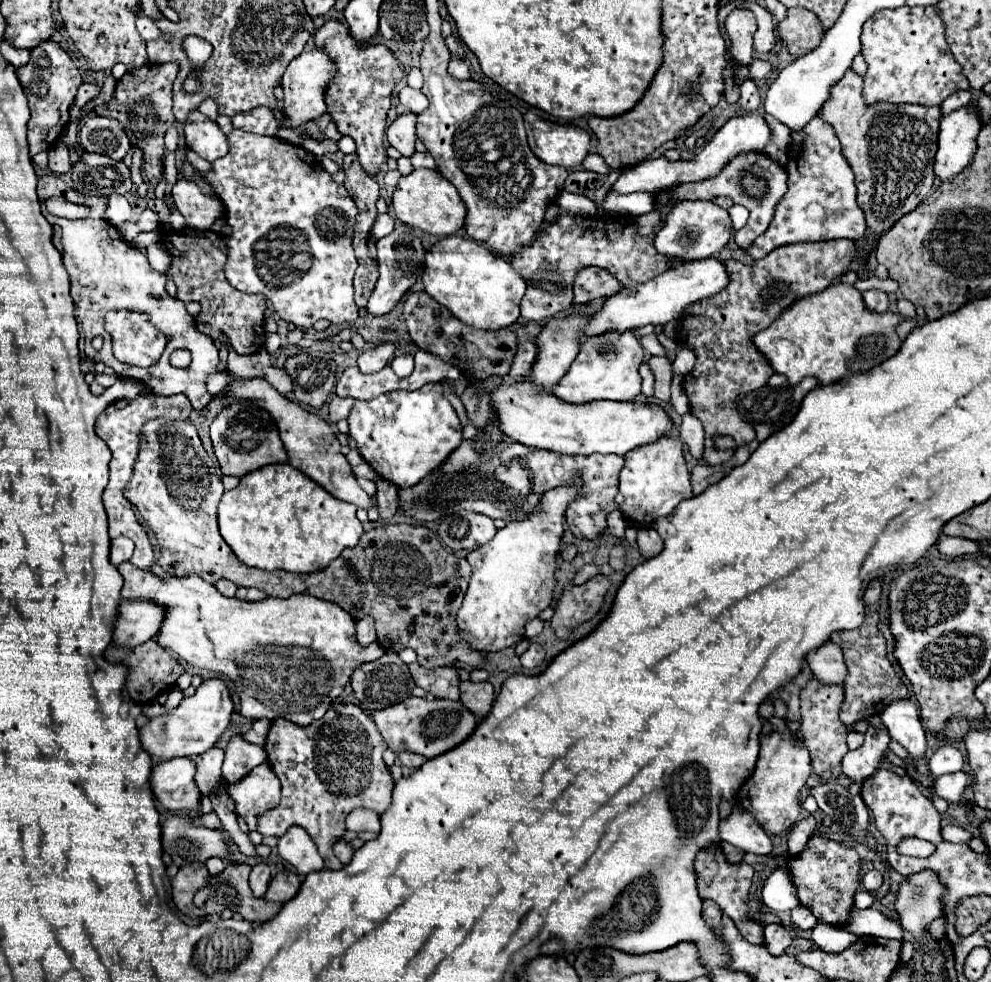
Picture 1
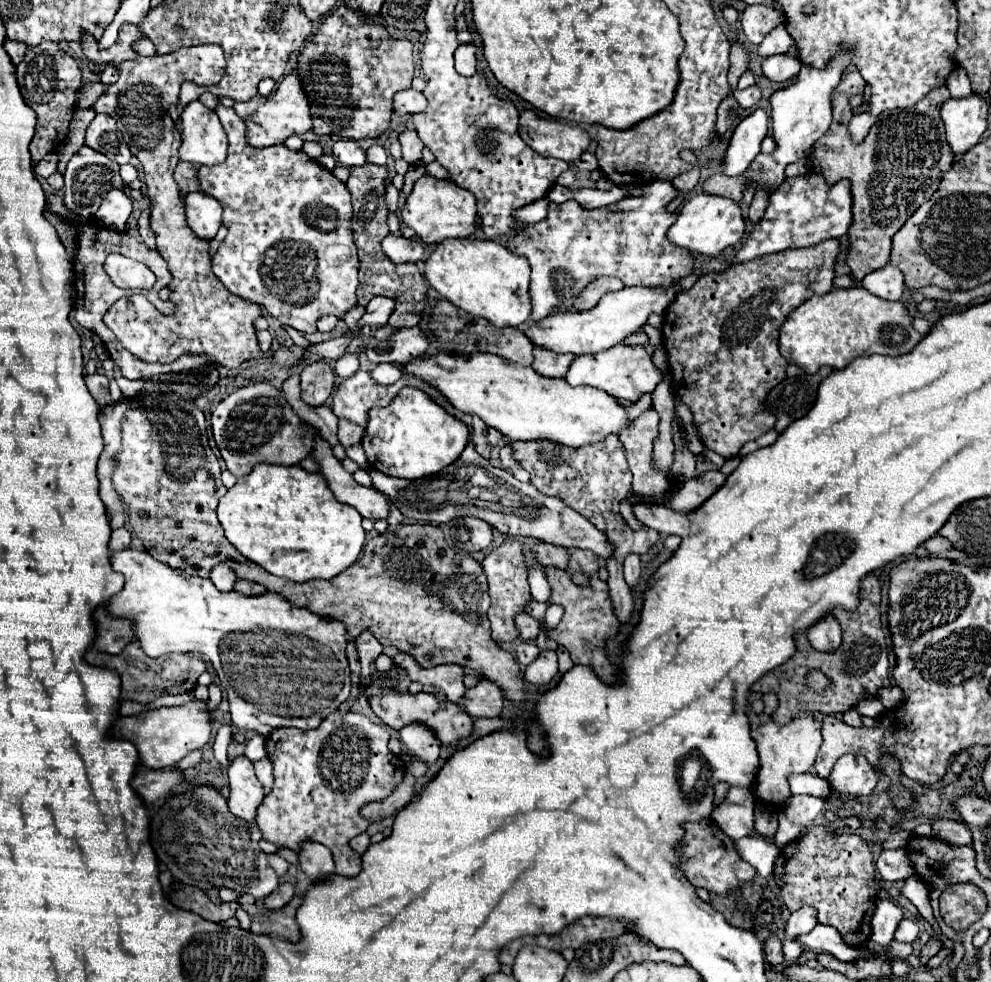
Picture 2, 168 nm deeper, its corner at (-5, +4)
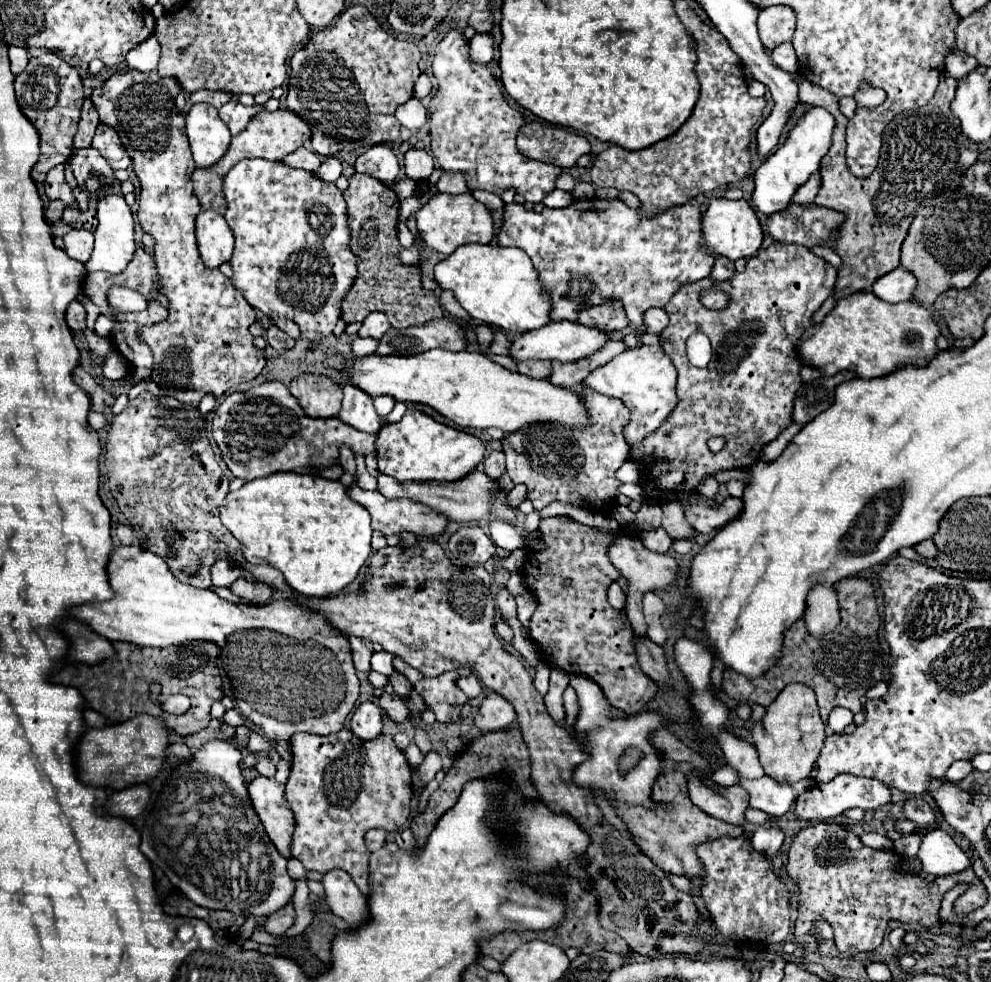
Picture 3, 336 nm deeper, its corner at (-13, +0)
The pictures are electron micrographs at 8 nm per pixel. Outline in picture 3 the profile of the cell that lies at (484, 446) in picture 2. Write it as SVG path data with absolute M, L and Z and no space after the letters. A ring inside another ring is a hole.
M490 451L490 455L484 459L484 471L492 477L492 479L500 479L506 471L504 467L504 453L498 451Z

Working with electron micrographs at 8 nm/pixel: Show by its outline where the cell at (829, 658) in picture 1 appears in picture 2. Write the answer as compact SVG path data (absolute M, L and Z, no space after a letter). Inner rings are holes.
M832 613L820 619L820 623L814 623L812 627L808 627L806 633L808 633L808 641L818 651L832 651L840 647L840 641L842 641L842 629L838 621L832 617Z

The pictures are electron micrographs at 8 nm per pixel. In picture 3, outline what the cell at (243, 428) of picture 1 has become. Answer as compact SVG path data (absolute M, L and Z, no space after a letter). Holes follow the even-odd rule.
M268 381L250 391L236 391L232 395L228 395L214 413L212 435L220 447L224 463L232 471L232 475L240 477L244 481L272 475L276 471L296 471L302 467L330 467L330 465L338 463L340 445L348 445L354 453L368 455L374 451L374 441L376 441L376 435L364 435L362 431L356 431L356 429L348 427L346 423L342 423L338 417L312 419L312 417L304 415L302 407L296 403L296 399L288 391L288 387L278 381Z

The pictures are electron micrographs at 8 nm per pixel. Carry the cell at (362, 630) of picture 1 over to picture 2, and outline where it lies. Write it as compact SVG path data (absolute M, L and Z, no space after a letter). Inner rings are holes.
M360 635L360 639L356 637L356 647L358 647L358 657L360 657L360 663L362 663L362 673L360 673L360 689L368 687L370 677L376 673L376 667L374 667L374 661L376 657L382 653L382 645L376 643L374 635Z

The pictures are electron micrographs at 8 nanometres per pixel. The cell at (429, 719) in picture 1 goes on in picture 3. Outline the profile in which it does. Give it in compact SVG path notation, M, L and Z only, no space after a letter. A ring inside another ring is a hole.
M382 693L380 699L378 699L378 705L384 709L384 713L396 721L396 723L402 723L408 719L408 707L404 707L404 703L400 699L394 699L392 695L388 693Z

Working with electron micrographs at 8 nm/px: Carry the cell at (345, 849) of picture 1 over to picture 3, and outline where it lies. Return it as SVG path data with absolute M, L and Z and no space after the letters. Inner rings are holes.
M372 829L372 831L366 833L364 841L366 841L366 847L368 847L370 851L378 851L378 849L384 845L384 841L386 841L386 831L382 831L382 829Z

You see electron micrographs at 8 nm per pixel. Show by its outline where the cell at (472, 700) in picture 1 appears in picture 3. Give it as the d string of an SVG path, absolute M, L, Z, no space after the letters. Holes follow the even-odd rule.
M488 693L474 717L474 725L480 731L496 731L508 727L516 719L514 707L498 693Z

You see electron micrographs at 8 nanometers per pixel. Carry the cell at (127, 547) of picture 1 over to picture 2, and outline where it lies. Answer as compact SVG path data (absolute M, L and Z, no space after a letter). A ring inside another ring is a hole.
M120 527L120 529L114 529L112 531L112 539L110 539L110 551L120 551L120 549L126 549L130 545L130 531L126 527Z

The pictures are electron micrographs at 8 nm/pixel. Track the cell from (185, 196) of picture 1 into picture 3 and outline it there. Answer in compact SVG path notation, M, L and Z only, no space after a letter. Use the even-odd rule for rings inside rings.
M200 211L196 217L196 239L206 267L218 267L232 257L234 237L226 219L216 211Z

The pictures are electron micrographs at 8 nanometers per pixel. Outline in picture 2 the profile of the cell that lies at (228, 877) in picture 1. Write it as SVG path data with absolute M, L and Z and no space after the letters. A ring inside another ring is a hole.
M242 895L238 903L252 919L252 929L250 929L252 933L272 935L272 937L280 937L280 939L288 939L288 941L300 941L300 929L296 923L296 909L302 903L302 897L294 897L280 911L266 909L264 903L254 899L252 895Z

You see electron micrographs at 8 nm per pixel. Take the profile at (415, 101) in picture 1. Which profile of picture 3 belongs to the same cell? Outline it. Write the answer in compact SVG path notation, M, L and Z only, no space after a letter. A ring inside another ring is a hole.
M412 97L396 109L396 119L406 129L420 129L428 119L428 111L426 111L426 107L422 105L420 99Z

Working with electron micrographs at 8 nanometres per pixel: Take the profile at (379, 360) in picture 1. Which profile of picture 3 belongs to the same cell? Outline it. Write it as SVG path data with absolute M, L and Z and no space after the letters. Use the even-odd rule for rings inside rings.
M434 319L420 327L408 329L390 329L376 349L376 355L416 355L428 349L464 349L464 333L458 323L450 319Z

